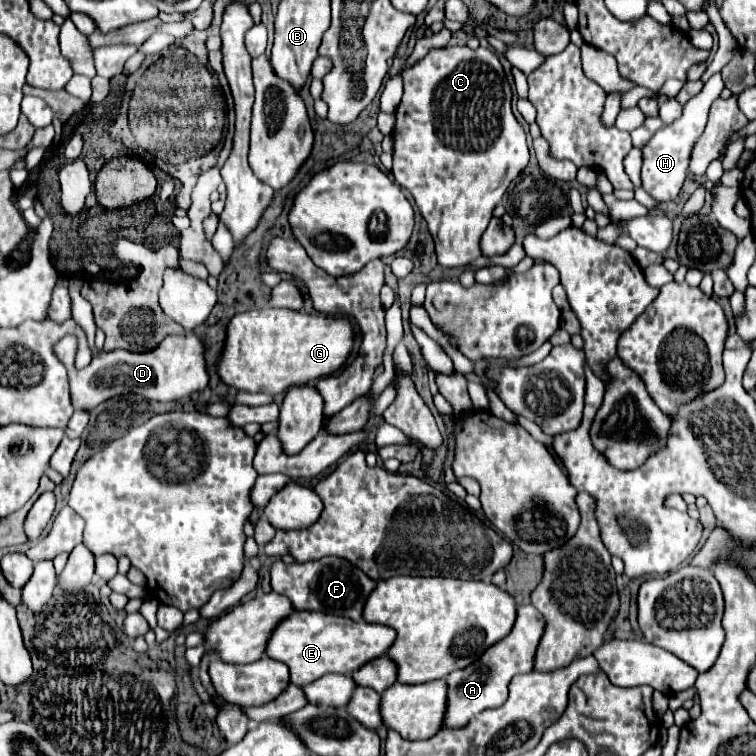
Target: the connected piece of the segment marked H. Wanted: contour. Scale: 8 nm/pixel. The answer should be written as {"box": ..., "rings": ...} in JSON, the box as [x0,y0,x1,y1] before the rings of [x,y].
{"box":[641,76,725,202],"rings":[[[711,76],[703,90],[693,96],[685,106],[683,106],[683,116],[673,122],[671,126],[663,126],[653,140],[643,148],[643,168],[641,168],[641,188],[651,194],[657,202],[669,202],[675,200],[685,178],[687,178],[687,162],[691,154],[691,146],[695,138],[703,132],[703,126],[707,122],[707,110],[715,98],[719,98],[721,90],[725,88],[721,76]]]}

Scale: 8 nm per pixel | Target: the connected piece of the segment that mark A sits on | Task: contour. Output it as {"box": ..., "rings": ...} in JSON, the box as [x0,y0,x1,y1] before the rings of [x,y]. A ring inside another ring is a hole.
{"box":[441,604,543,730],"rings":[[[529,604],[529,606],[517,606],[517,620],[507,634],[507,638],[495,642],[495,646],[487,648],[483,656],[479,658],[479,664],[485,668],[473,668],[467,666],[463,670],[451,672],[447,676],[447,710],[443,716],[441,730],[459,730],[469,724],[473,716],[487,708],[499,708],[507,700],[507,686],[515,674],[529,672],[533,668],[535,648],[539,644],[539,638],[543,634],[543,616]]]}

